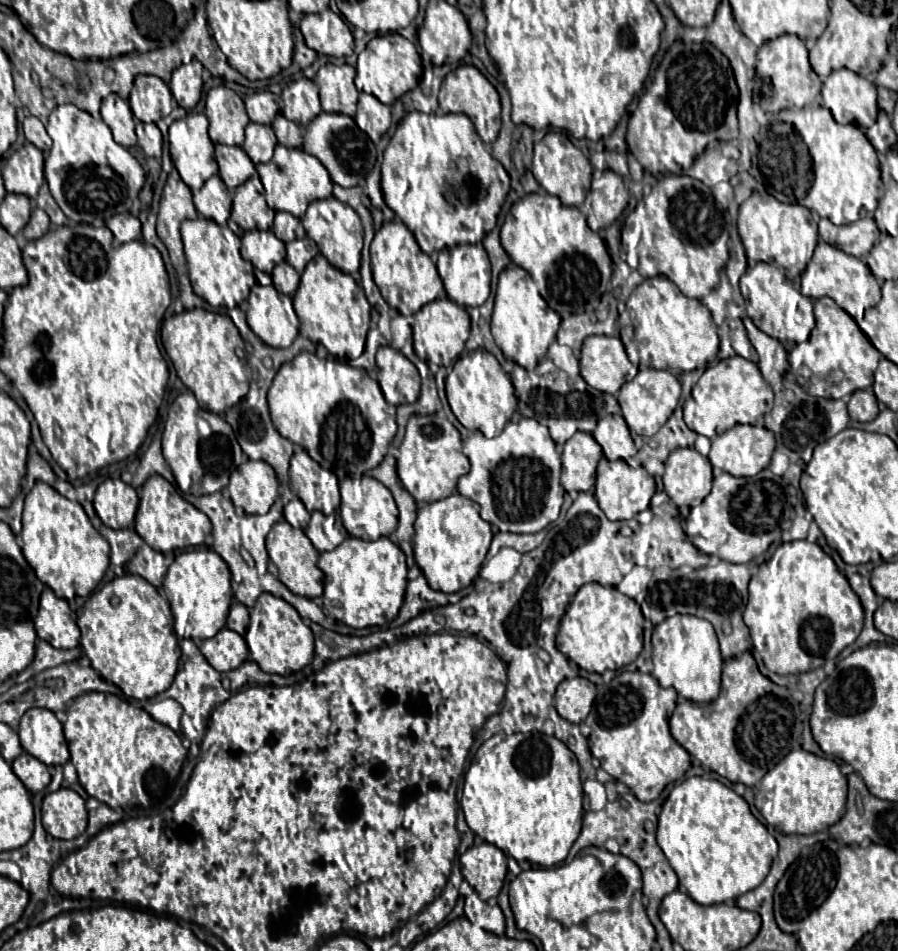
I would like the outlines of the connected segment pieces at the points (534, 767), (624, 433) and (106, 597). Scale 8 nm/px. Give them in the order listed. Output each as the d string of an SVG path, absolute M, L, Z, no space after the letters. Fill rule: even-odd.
M498 733L484 741L464 775L464 789L460 801L468 827L484 841L496 845L516 861L530 861L542 867L552 867L568 857L568 851L582 825L583 790L580 765L576 755L556 737L544 733Z
M606 415L604 419L598 421L598 427L594 429L592 435L602 447L606 459L628 461L636 457L636 447L622 415Z
M124 575L112 579L102 589L94 591L78 617L82 631L80 645L92 667L134 699L152 699L166 691L174 681L180 647L174 635L174 619L170 603L138 575Z

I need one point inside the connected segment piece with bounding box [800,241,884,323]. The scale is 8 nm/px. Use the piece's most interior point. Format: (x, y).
(831, 273)

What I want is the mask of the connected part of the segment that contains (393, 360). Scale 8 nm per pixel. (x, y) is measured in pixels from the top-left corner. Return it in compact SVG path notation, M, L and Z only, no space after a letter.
M382 347L376 353L378 383L390 405L414 403L420 395L418 369L396 349Z

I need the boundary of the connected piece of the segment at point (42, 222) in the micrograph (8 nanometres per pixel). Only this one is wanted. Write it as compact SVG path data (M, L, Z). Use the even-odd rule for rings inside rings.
M34 209L32 211L32 217L30 217L30 223L24 227L24 237L30 241L30 239L38 239L42 237L46 231L50 229L50 219L46 215L46 211L42 209Z

